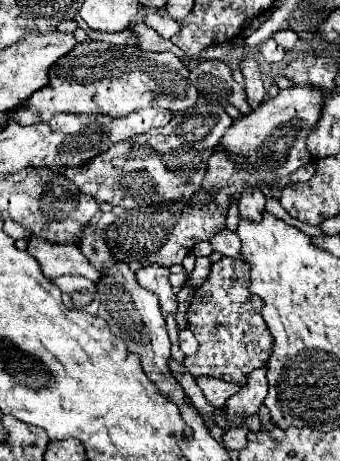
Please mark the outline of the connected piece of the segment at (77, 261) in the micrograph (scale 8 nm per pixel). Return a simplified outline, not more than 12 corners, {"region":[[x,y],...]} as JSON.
{"region":[[33,238],[27,252],[49,280],[79,274],[95,284],[101,272],[77,244]]}

